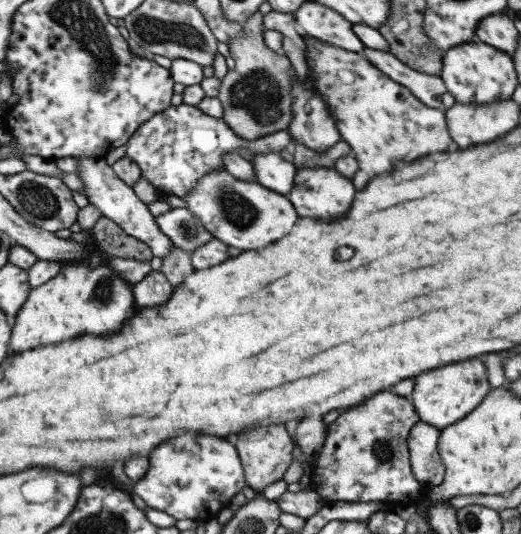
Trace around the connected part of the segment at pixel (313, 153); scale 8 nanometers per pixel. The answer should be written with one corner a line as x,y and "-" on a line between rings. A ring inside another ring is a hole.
340,141
334,147
330,146
330,149
314,150
302,145
302,143
294,142
291,151
294,155
292,165
300,170
302,167
334,167
336,159
350,153
350,147

